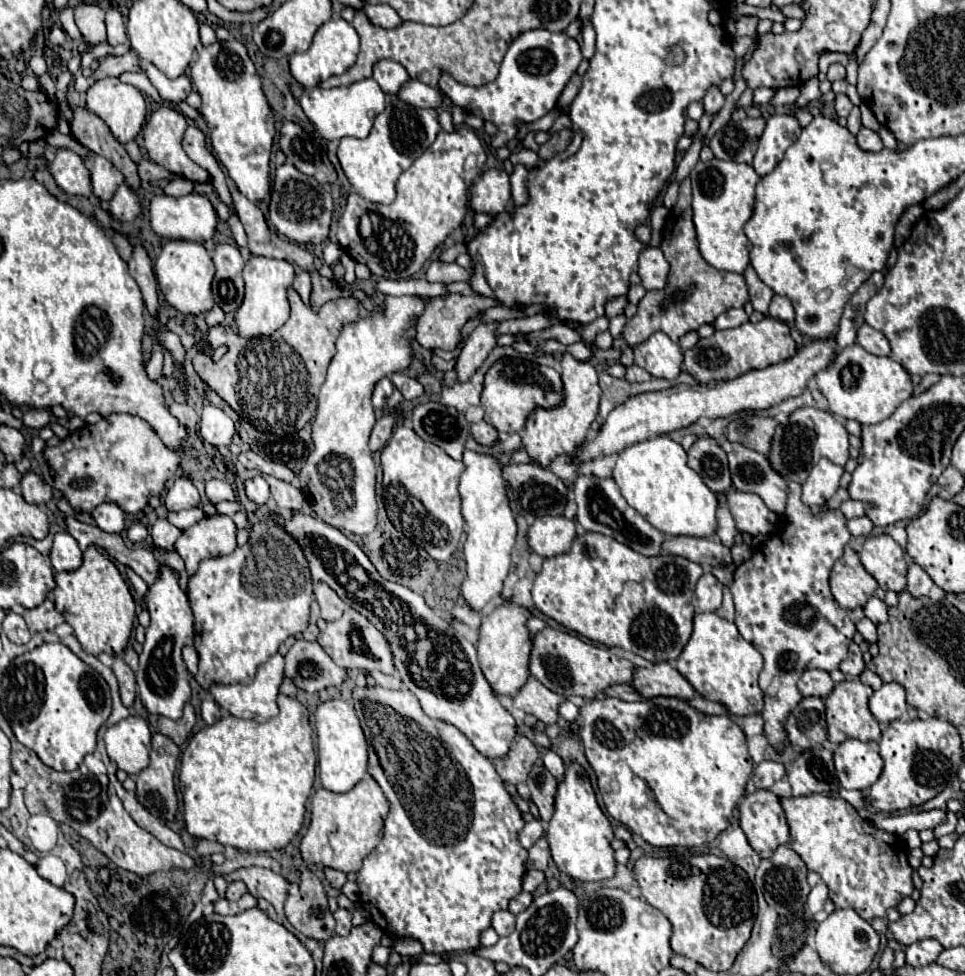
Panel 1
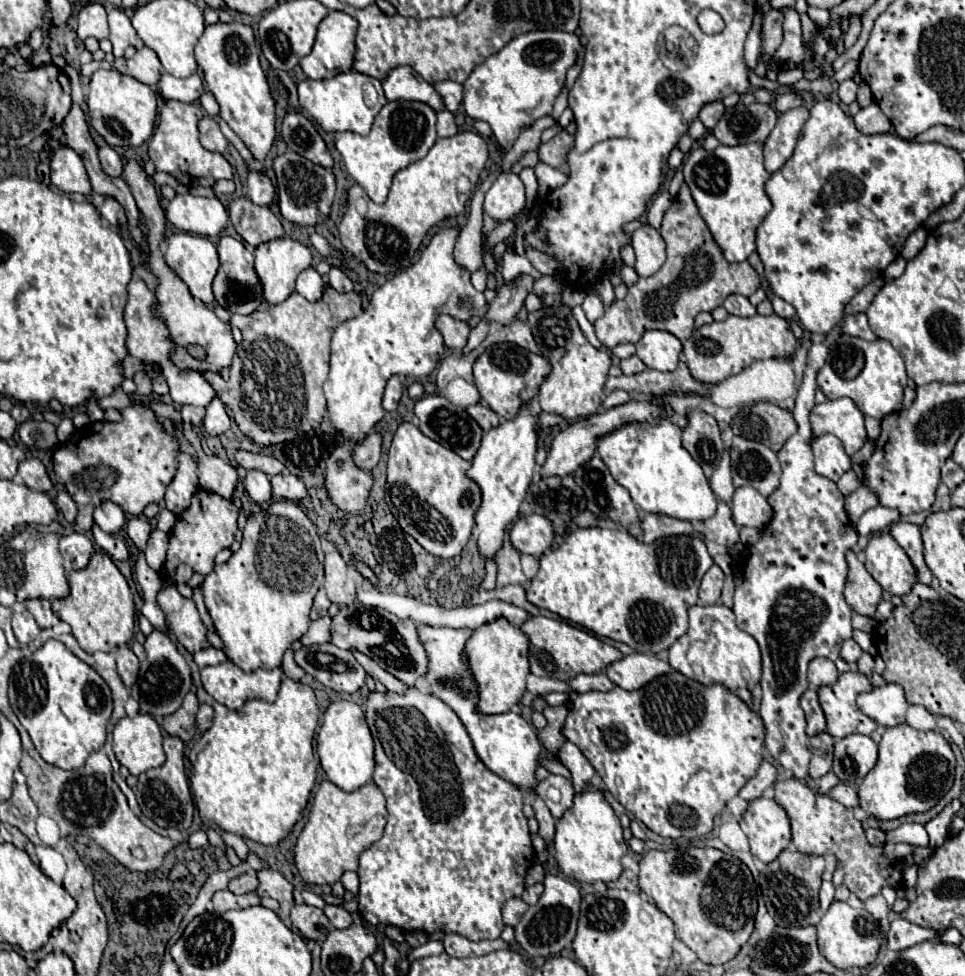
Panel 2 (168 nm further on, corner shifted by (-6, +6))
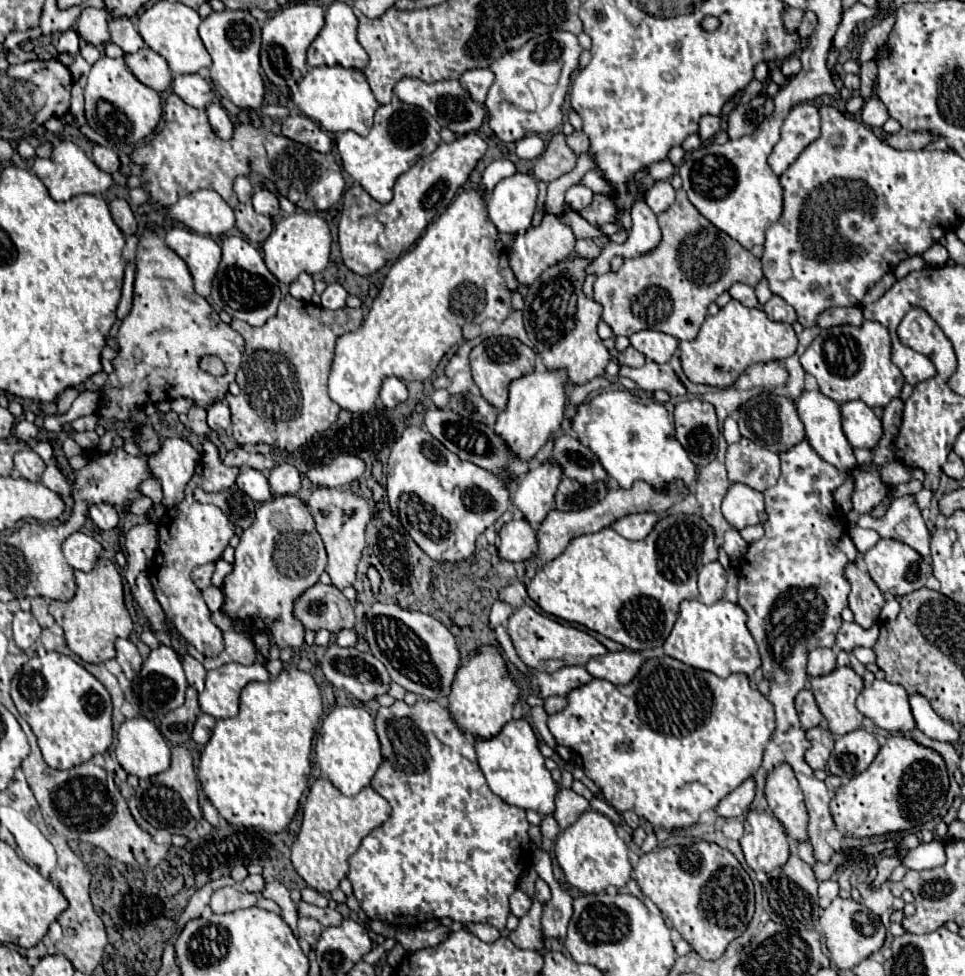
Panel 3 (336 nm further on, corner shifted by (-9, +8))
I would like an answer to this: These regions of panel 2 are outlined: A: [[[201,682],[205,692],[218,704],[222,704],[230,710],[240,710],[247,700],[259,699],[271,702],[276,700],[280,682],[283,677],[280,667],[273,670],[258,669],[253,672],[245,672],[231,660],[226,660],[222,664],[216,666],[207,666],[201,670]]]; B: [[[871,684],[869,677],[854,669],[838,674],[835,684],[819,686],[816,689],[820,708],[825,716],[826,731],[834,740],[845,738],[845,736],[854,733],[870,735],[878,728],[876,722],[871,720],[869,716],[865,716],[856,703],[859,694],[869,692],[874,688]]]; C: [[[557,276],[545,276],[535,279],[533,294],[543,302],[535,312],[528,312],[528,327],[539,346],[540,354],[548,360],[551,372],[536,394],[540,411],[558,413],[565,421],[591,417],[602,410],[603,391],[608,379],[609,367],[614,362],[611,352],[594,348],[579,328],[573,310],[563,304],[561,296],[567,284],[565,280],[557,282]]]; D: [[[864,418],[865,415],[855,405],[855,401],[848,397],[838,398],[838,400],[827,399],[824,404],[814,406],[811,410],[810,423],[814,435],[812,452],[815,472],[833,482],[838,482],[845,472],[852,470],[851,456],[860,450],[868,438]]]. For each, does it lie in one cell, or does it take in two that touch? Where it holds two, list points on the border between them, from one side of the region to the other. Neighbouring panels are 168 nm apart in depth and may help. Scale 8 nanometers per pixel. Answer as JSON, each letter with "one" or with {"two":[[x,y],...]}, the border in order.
{"A":"one","B":"one","C":"one","D":{"two":[[814,435],[824,432],[832,433],[841,442],[844,451],[850,457]]}}

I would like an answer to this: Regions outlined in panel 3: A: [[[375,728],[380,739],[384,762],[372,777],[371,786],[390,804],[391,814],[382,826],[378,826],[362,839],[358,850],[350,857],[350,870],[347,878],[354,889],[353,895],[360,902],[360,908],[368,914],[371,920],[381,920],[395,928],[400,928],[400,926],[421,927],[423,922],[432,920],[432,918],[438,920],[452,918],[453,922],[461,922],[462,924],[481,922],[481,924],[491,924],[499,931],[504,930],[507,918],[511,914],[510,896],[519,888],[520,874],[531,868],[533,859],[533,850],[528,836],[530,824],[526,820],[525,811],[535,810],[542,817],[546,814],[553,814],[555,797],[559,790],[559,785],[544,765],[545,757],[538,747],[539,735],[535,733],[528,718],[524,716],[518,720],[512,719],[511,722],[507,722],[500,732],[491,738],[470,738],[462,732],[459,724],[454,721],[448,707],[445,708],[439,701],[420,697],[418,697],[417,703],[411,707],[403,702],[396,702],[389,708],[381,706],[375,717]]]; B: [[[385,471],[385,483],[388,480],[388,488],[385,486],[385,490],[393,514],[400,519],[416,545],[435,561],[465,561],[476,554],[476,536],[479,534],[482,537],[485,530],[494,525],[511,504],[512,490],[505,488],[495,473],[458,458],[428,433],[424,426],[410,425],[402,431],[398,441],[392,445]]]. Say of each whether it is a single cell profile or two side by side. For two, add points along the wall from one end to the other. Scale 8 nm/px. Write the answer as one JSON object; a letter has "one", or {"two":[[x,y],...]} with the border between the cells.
{"A":{"two":[[472,738],[471,742],[477,764],[487,785],[504,801],[517,805],[524,811]]},"B":"one"}

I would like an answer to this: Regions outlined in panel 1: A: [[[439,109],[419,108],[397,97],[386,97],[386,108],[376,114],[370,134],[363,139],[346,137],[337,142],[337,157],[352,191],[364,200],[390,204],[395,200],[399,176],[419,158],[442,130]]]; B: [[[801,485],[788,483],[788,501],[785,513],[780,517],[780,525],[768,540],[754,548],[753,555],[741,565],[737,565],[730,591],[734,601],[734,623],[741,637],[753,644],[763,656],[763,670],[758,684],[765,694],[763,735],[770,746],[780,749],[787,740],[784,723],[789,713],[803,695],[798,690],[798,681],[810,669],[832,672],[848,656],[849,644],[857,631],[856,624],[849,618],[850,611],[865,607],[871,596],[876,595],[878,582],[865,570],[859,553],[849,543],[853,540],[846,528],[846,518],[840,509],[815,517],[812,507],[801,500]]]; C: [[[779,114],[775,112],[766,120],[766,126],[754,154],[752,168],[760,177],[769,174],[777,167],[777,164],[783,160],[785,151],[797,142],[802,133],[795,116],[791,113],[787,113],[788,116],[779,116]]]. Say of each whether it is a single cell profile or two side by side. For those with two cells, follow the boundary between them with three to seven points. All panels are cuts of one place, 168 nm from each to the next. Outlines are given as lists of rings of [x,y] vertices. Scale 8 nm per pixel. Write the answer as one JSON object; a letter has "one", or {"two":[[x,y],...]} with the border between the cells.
{"A":"one","B":{"two":[[848,542],[834,562],[829,575],[832,596],[848,612]]},"C":"one"}

